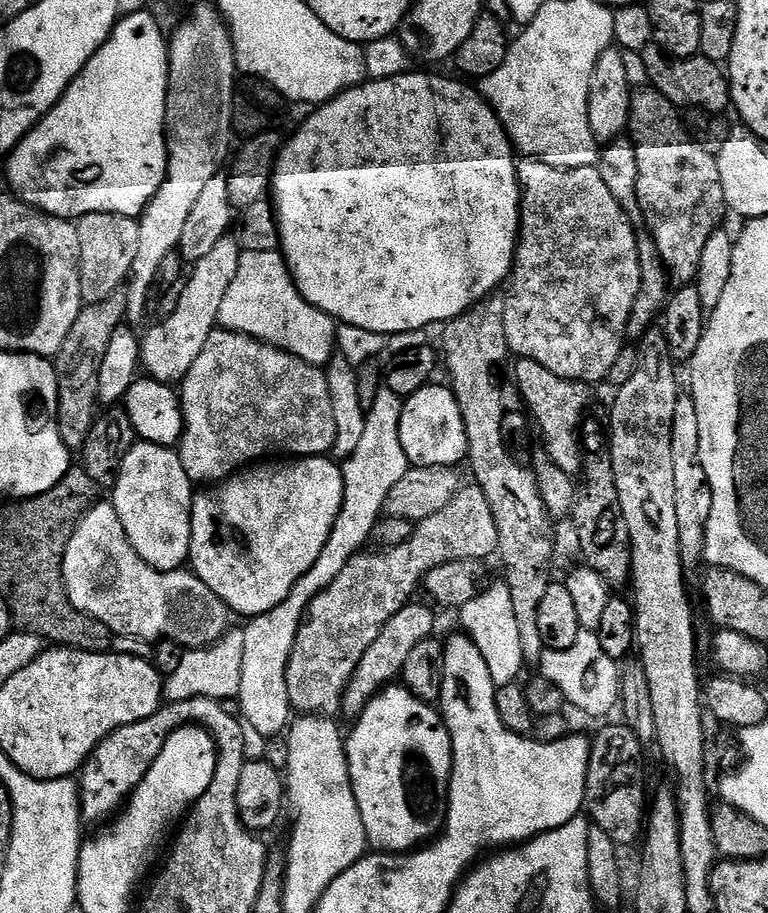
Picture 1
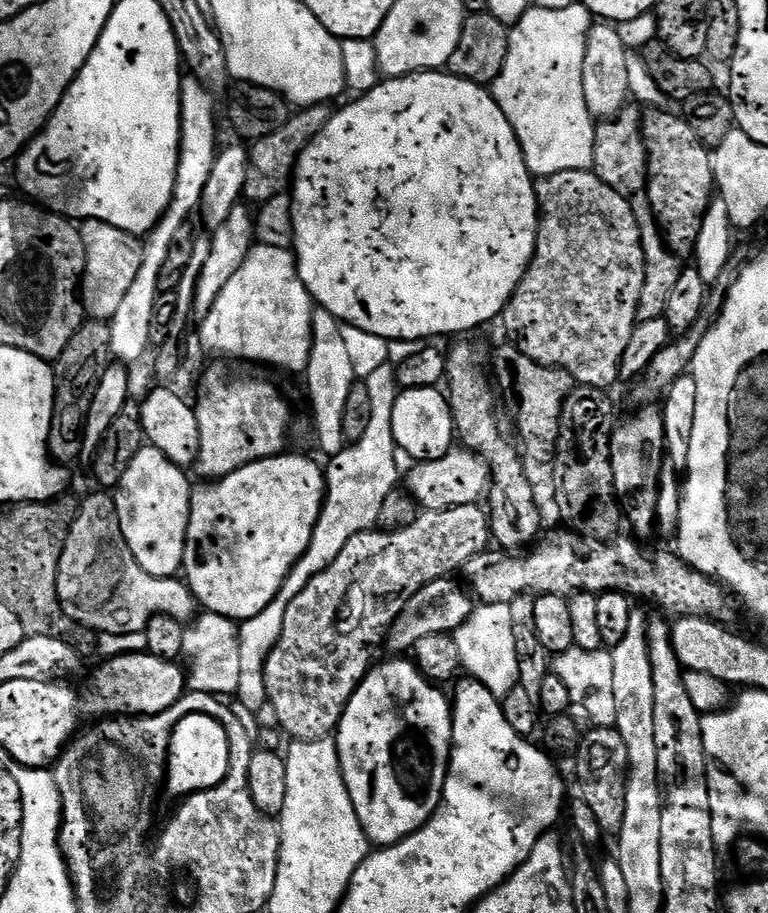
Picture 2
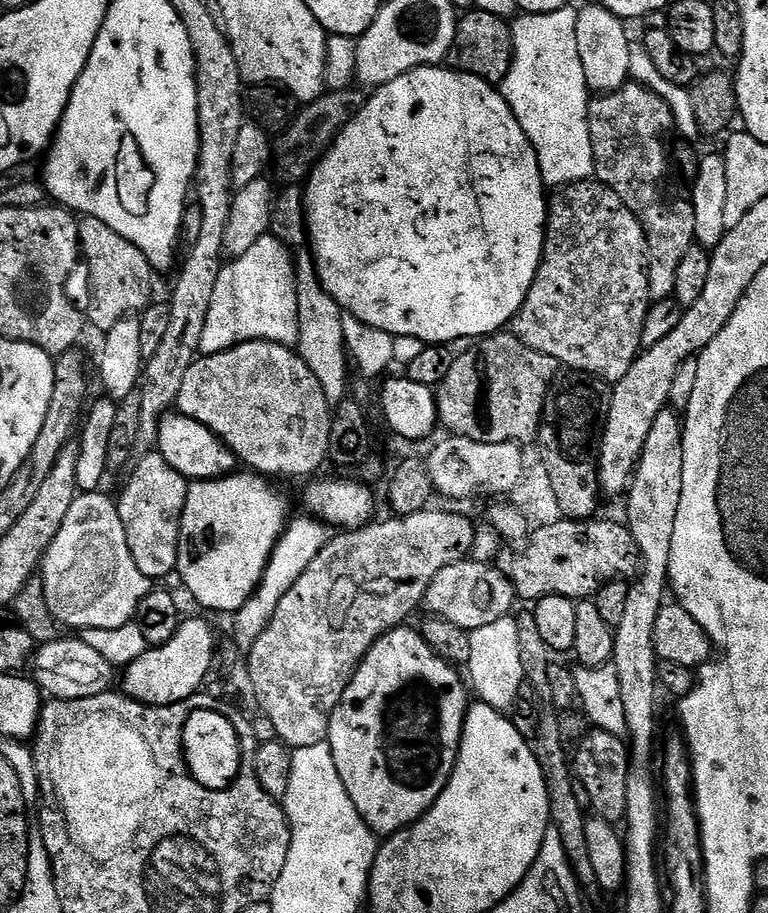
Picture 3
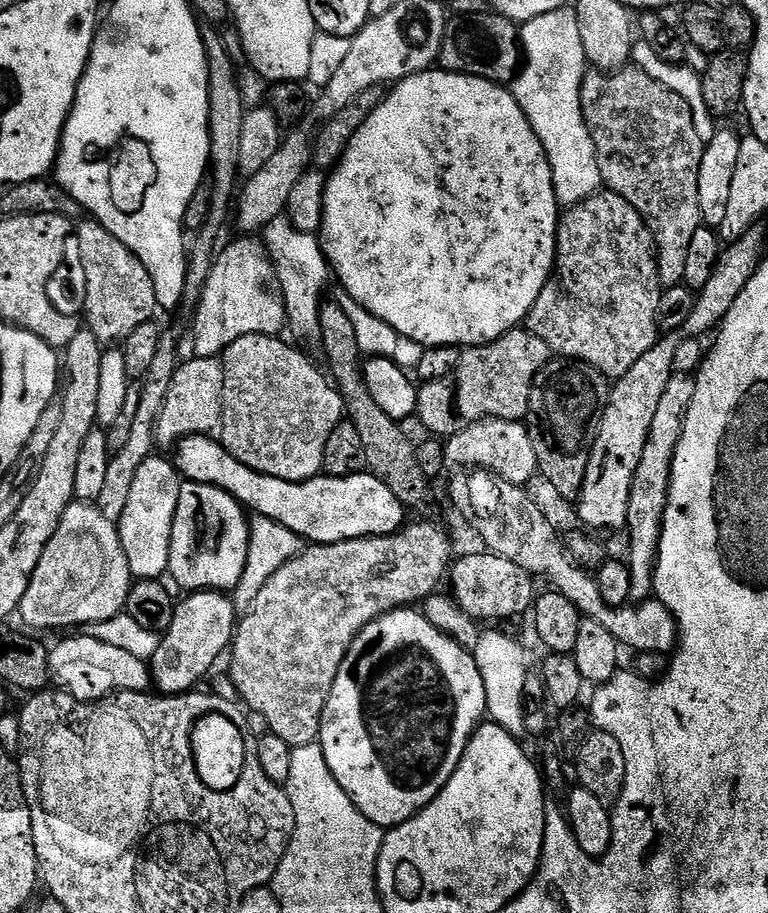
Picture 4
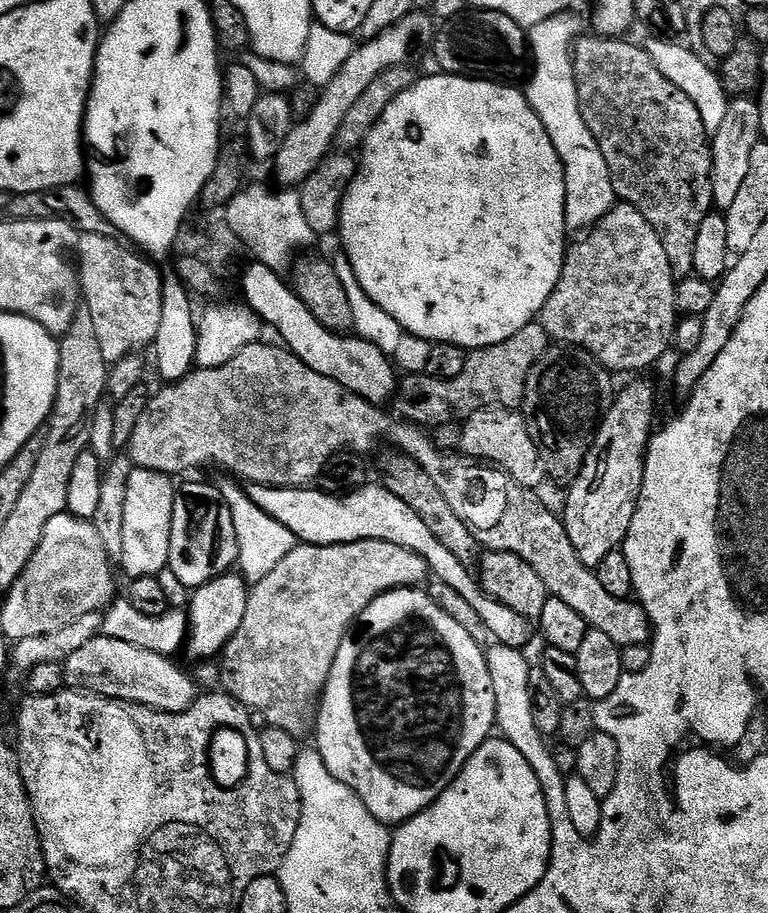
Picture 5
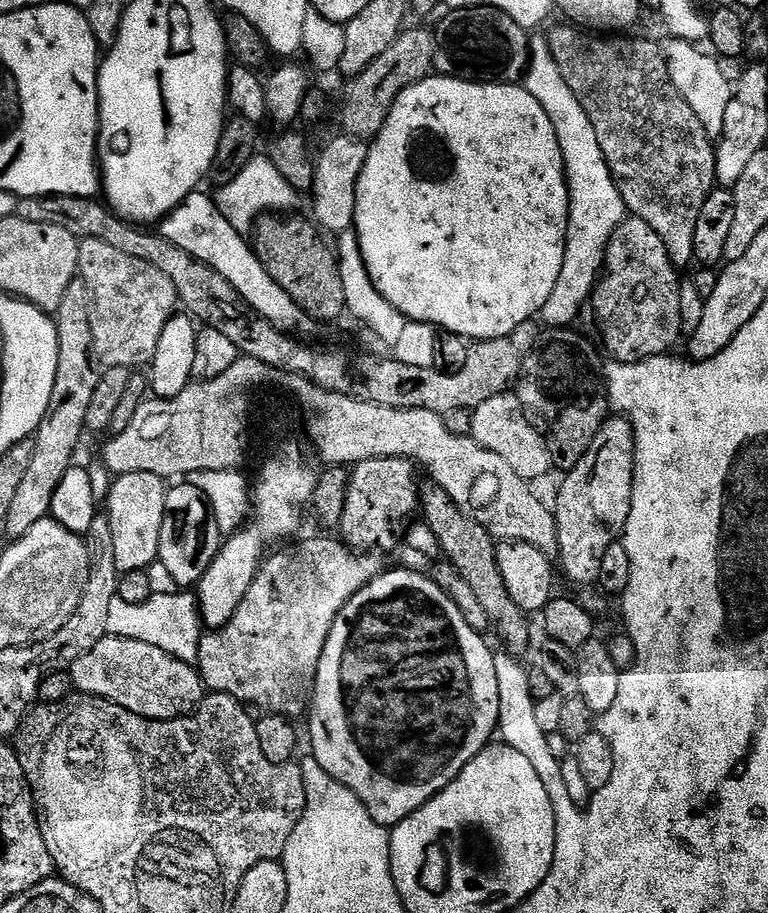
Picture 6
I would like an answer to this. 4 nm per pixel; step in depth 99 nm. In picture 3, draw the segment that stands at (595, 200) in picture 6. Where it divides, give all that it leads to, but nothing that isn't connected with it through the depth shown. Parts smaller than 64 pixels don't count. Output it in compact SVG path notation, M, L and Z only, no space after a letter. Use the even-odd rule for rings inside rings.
M569 6L546 14L537 12L520 14L517 15L517 20L513 19L510 24L512 65L504 79L502 91L510 110L514 110L514 118L518 118L518 126L526 130L530 146L534 146L538 154L538 166L544 179L544 187L548 190L566 188L569 184L590 180L596 175L594 146L588 125L590 91L586 76L583 74L582 61L578 56L576 31L578 16L577 9Z

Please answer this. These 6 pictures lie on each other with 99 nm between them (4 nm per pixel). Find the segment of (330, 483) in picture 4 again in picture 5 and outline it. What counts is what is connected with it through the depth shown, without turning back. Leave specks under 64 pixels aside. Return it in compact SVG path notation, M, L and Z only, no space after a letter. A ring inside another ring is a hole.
M365 483L355 490L348 490L345 496L331 496L328 492L319 492L316 486L303 488L275 488L265 484L249 484L246 491L248 497L258 506L258 510L266 510L274 522L282 522L286 530L296 535L301 544L317 544L330 546L331 544L349 544L359 540L381 540L394 542L394 546L402 546L414 554L418 554L428 563L428 571L433 577L446 586L451 586L469 605L477 611L486 626L489 637L495 643L511 648L527 649L527 644L534 636L534 624L531 619L518 610L510 610L501 600L495 600L480 587L477 573L469 565L463 564L438 538L434 538L426 522L398 498L389 488L379 483Z

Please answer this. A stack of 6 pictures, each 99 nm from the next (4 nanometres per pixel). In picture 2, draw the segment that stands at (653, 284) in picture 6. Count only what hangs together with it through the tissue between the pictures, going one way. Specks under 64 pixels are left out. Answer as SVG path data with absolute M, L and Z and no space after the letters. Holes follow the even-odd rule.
M592 170L541 176L535 185L540 229L530 266L502 313L507 339L526 358L566 370L577 385L611 389L611 384L620 380L622 354L626 354L630 334L636 329L638 298L642 298L642 282L646 282L646 258L642 254L638 218L634 218L630 202L618 190L610 190Z

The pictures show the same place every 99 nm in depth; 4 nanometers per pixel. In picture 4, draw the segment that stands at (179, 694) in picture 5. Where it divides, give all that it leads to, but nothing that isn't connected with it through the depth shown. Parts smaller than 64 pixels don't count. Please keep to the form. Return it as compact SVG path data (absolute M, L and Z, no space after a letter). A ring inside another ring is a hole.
M87 634L72 636L69 640L60 640L51 645L50 658L51 683L57 689L66 690L75 700L95 702L105 700L115 692L147 693L153 687L149 665L142 658L134 658L119 646L110 646L107 642L97 642Z

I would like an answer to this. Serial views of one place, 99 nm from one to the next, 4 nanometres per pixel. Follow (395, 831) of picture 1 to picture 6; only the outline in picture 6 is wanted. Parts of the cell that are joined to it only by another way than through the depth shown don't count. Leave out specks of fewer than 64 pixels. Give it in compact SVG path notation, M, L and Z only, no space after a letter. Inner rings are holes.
M396 568L393 572L381 571L368 585L354 594L346 606L334 618L334 626L330 630L330 638L322 650L322 658L316 675L316 687L310 701L310 717L312 716L312 748L311 755L338 782L342 782L370 810L370 814L385 826L401 824L412 812L417 812L427 800L433 800L440 791L464 767L477 756L482 749L488 747L500 723L500 699L498 698L498 674L496 673L496 656L488 649L485 637L475 632L462 618L462 610L454 606L452 599L445 594L442 586L436 584L431 575L423 576L420 572L411 572L408 568Z

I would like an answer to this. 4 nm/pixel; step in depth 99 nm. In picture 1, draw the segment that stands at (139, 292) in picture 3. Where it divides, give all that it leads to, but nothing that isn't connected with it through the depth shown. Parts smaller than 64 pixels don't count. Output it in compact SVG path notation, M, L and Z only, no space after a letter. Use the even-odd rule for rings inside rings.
M95 212L79 217L75 221L80 247L80 289L84 304L97 304L110 298L125 287L131 277L134 258L138 258L139 219Z

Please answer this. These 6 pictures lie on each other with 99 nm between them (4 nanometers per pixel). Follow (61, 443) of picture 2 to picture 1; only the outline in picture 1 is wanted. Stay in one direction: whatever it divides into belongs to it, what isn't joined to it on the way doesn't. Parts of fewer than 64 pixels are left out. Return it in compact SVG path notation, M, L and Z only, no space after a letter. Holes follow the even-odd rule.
M124 290L97 304L84 304L78 314L78 322L74 322L70 334L66 334L66 342L62 342L62 350L54 358L60 399L58 430L62 434L62 442L70 450L83 449L86 438L90 438L90 430L96 425L96 408L100 404L98 374L102 370L106 345L110 343L110 334L121 328L127 315L128 294Z

